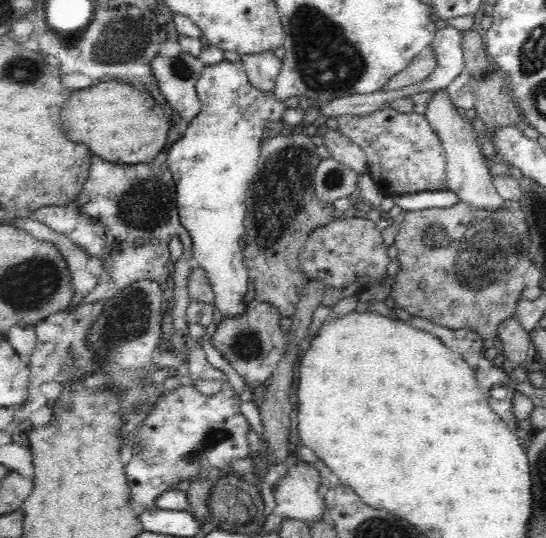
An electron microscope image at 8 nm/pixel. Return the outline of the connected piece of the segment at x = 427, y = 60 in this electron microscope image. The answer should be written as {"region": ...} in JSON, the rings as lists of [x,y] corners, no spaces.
{"region":[[[426,47],[422,52],[418,53],[400,72],[396,72],[394,76],[386,80],[386,84],[382,86],[382,91],[395,91],[404,86],[418,84],[428,78],[429,74],[434,72],[436,68],[436,59],[432,53],[432,47]]]}

